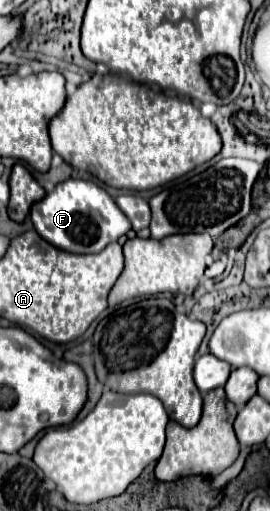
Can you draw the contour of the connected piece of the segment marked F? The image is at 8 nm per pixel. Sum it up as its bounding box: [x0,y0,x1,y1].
[31,179,131,253]

